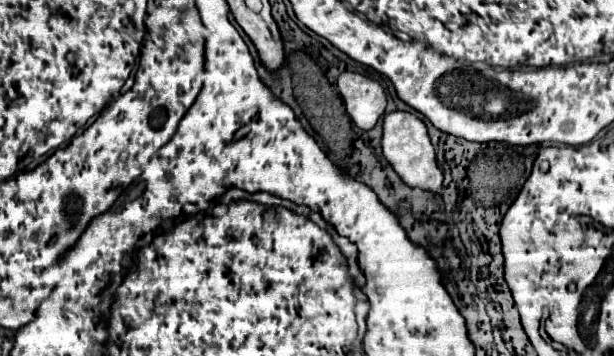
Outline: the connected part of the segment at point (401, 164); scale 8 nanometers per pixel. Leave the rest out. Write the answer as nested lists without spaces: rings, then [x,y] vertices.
[[[400,110],[386,114],[383,119],[381,140],[381,148],[384,150],[386,160],[392,164],[392,168],[400,174],[400,178],[408,186],[418,186],[422,190],[440,192],[440,188],[442,188],[442,172],[438,170],[436,156],[434,156],[434,146],[432,146],[432,142],[428,138],[426,124],[418,116]]]

